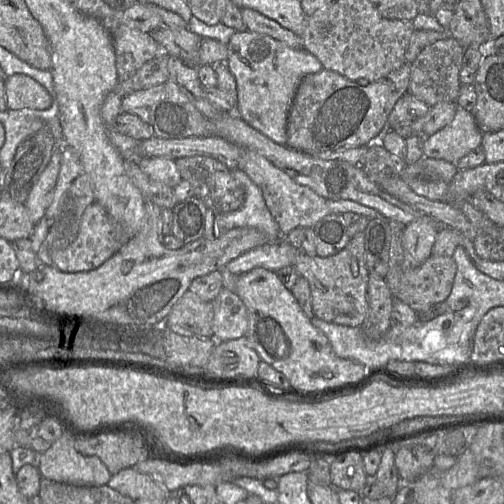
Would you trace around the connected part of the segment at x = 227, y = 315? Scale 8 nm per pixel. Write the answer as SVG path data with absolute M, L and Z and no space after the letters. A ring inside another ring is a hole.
M222 288L212 301L212 306L214 339L228 341L245 336L248 328L247 309L235 292Z

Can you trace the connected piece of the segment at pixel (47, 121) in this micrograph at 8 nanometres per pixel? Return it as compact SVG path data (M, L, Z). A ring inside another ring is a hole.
M54 102L49 109L33 110L33 114L44 120L44 126L39 131L26 138L17 147L10 167L4 171L4 187L1 195L9 196L13 201L20 204L25 204L31 189L49 164L52 152L58 146L58 143L62 144L62 129L58 110L55 110Z

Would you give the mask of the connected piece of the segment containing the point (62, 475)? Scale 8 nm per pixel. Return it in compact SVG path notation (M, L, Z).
M64 432L39 456L39 472L52 481L79 485L106 485L112 474L97 456L84 456L74 447L75 438Z

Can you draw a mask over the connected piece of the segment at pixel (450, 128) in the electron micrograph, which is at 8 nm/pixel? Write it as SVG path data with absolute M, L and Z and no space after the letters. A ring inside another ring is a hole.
M457 106L447 126L423 138L424 156L457 164L461 158L482 145L482 134L472 112Z

